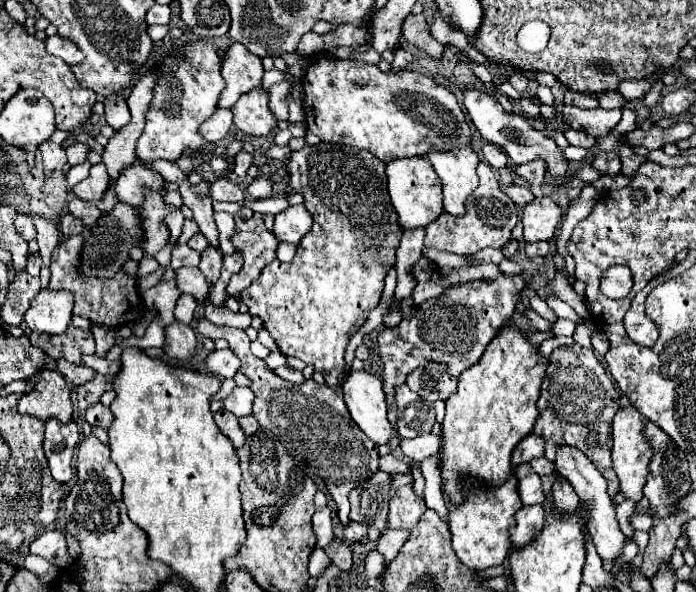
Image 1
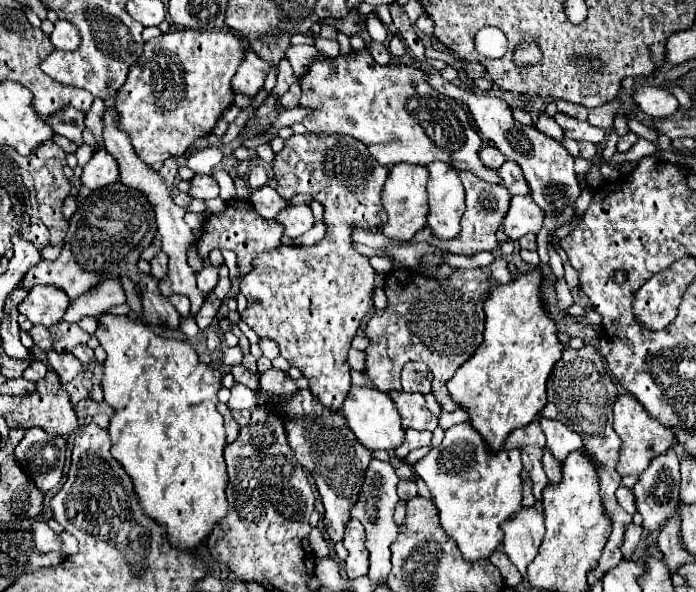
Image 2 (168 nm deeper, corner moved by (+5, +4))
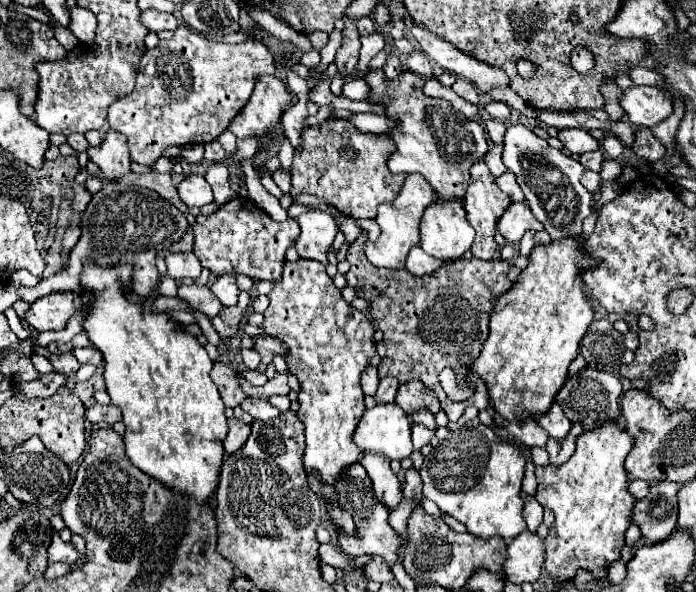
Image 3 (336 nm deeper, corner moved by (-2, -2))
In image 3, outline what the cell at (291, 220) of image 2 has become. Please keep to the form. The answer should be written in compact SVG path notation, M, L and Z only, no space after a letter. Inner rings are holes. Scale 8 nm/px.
M309 210L307 214L301 214L297 222L301 226L301 236L295 242L297 254L301 258L313 258L327 264L327 250L339 232L333 216L319 210Z

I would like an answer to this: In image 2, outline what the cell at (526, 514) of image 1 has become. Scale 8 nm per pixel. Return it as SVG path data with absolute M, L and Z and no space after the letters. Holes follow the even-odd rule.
M522 508L514 522L510 524L508 536L502 540L502 548L508 554L510 562L518 568L518 572L524 576L526 566L536 558L538 554L538 538L542 534L542 526L534 524L534 520L540 520L540 514L536 508ZM534 538L534 540L530 540Z

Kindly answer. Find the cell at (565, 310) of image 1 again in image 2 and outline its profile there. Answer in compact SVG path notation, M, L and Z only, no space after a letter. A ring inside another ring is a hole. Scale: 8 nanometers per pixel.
M434 74L430 76L430 84L436 86L436 90L440 94L452 96L454 100L460 100L468 112L470 118L474 120L476 130L486 138L492 140L494 146L508 158L520 164L524 178L528 180L528 186L532 190L532 198L534 202L544 210L546 218L544 218L544 226L538 232L538 256L540 256L540 264L548 266L548 236L554 234L554 230L562 228L564 224L570 222L572 214L574 214L574 202L580 196L580 186L574 174L574 158L568 154L568 150L556 142L554 138L546 136L544 132L540 132L534 126L524 126L520 124L514 116L510 106L500 100L500 98L492 98L492 96L484 96L484 94L474 94L470 90L464 90L452 82L446 82L442 76Z

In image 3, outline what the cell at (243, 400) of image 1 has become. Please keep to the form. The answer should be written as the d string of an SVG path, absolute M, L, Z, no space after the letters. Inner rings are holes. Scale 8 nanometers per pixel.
M247 398L243 400L241 408L249 412L255 420L273 420L275 416L279 416L279 410L261 398Z

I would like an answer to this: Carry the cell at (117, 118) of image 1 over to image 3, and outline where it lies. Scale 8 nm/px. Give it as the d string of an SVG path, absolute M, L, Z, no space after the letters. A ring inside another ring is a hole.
M193 252L191 254L169 254L165 262L167 262L167 276L175 278L177 282L195 280L201 274L201 264Z

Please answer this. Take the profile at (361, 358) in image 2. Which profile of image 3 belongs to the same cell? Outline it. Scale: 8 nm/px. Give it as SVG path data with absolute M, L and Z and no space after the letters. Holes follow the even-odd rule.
M369 366L363 374L361 374L361 388L367 396L375 396L377 392L377 384L379 384L379 376L377 376L377 368Z

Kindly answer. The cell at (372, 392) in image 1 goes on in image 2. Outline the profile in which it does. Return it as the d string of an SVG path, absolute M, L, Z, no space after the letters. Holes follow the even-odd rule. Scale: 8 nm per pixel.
M352 386L348 392L348 398L344 400L342 412L346 416L346 422L350 430L356 434L356 438L368 448L368 450L392 450L402 444L404 440L404 430L400 426L400 416L390 400L388 394L376 390L374 386Z

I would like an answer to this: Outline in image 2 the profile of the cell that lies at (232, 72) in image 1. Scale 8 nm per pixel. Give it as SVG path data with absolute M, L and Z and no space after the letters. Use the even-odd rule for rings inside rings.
M246 50L244 62L240 62L236 74L232 76L232 90L248 96L256 96L264 86L264 78L270 72L268 62L260 60L252 50Z

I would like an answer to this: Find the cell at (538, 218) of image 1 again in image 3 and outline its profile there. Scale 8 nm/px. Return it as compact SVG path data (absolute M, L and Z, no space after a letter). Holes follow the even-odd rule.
M509 204L503 216L499 216L497 232L517 246L527 230L543 230L543 224L531 214L527 204Z

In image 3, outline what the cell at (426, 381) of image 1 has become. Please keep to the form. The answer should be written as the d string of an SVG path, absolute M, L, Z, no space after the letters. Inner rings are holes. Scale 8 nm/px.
M413 380L409 384L401 384L399 390L397 390L397 396L395 396L395 404L401 406L407 416L411 416L413 412L417 410L431 410L431 412L439 412L439 400L435 398L435 394L425 388L423 384L419 384L419 380Z

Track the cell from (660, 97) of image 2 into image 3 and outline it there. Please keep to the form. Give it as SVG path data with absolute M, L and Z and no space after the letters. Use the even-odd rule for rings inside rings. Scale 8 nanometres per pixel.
M631 86L619 100L629 120L637 126L657 126L673 112L673 102L653 86Z

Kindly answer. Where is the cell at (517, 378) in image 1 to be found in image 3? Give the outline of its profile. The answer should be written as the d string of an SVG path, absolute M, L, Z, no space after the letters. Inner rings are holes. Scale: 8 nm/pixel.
M581 238L537 244L519 280L493 308L489 338L471 372L485 380L495 412L507 420L547 412L567 380L567 368L579 352L581 338L593 322L593 308L581 274L593 268L595 260L581 256L583 244Z

